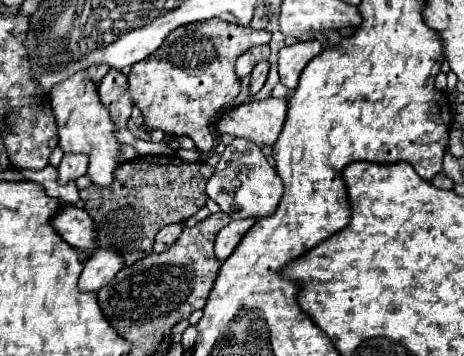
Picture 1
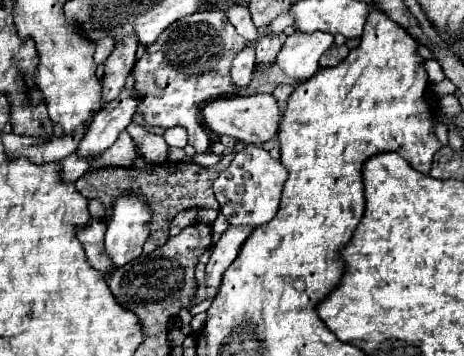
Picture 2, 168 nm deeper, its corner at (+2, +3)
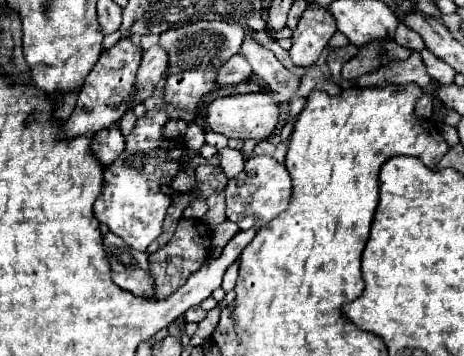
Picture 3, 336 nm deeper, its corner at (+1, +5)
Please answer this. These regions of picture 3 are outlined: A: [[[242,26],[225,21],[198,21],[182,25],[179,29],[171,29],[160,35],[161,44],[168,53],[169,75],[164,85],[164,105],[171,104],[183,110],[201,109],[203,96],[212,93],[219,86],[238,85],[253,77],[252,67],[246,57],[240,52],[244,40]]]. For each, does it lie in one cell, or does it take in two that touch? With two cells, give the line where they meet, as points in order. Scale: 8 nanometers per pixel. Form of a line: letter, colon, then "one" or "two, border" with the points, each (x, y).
A: two, border (239, 52), (230, 55), (220, 65), (214, 77), (214, 81), (218, 86)

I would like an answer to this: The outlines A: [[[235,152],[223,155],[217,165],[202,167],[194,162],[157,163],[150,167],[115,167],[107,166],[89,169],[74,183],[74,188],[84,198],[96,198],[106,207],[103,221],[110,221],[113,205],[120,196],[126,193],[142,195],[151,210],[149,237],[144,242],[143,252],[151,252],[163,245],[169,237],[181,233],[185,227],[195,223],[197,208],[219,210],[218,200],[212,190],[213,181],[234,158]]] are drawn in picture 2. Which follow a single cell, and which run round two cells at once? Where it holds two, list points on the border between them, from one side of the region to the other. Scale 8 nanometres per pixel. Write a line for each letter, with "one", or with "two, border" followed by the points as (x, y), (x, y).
A: two, border (196, 208), (184, 209), (173, 217), (169, 222), (167, 230), (169, 236)

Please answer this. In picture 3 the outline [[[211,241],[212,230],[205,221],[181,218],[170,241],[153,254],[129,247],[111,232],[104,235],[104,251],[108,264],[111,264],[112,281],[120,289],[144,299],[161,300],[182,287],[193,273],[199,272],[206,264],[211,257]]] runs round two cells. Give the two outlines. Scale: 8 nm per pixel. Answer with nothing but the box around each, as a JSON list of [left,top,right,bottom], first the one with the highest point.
[[149,218,212,300],[104,232,155,299]]

